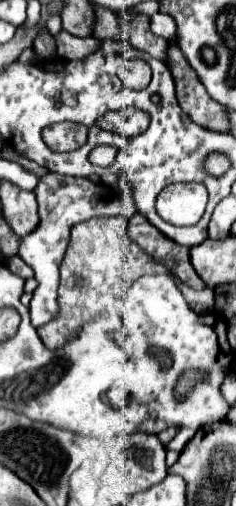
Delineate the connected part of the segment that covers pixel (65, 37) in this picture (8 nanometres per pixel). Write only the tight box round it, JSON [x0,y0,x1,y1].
[54,30,100,60]

